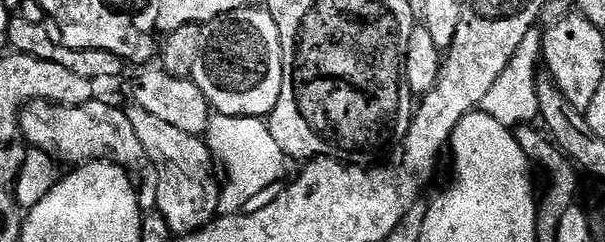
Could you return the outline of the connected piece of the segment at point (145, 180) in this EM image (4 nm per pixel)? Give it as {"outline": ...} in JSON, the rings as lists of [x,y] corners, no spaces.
{"outline":[[[34,101],[22,107],[19,120],[20,138],[25,138],[30,148],[45,151],[62,164],[84,165],[104,161],[128,171],[136,180],[137,200],[142,212],[153,213],[157,209],[159,179],[153,179],[153,171],[145,167],[145,159],[141,159],[143,147],[137,147],[139,137],[133,139],[134,133],[135,125],[131,125],[120,106],[108,107],[100,101],[84,103],[81,107],[59,107],[56,103]]]}

